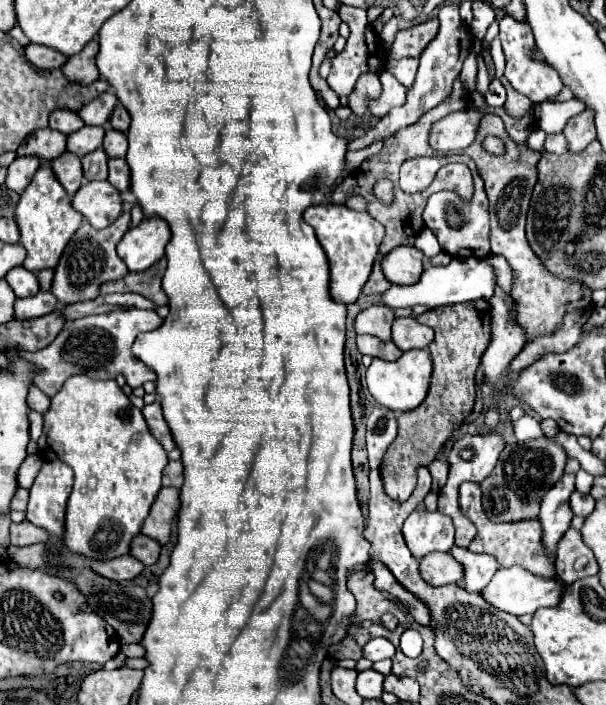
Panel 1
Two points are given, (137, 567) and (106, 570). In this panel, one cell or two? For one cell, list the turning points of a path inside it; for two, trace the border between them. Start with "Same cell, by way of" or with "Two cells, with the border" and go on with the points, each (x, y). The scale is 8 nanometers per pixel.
Same cell, by way of (107, 567)

